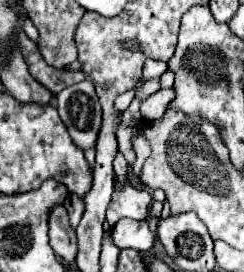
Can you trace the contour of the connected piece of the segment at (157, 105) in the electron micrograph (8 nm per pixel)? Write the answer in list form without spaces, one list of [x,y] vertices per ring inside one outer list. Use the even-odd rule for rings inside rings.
[[[171,88],[169,90],[159,90],[153,96],[149,96],[143,106],[141,106],[141,114],[147,122],[155,122],[163,116],[165,106],[171,102]]]

